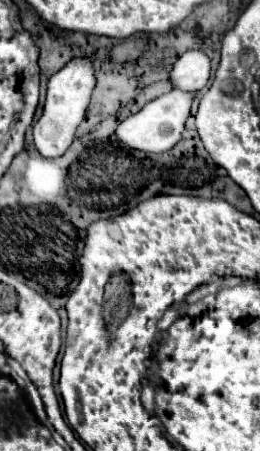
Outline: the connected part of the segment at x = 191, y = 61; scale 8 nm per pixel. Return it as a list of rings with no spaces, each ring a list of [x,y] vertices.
[[[190,50],[180,56],[170,72],[172,88],[184,92],[198,92],[208,84],[210,78],[210,58],[202,50]]]

